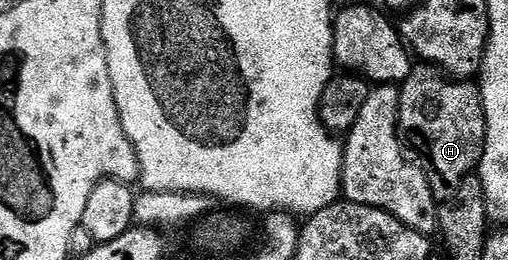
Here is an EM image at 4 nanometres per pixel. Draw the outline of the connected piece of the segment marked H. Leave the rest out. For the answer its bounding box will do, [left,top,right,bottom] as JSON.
[398,65,486,201]

